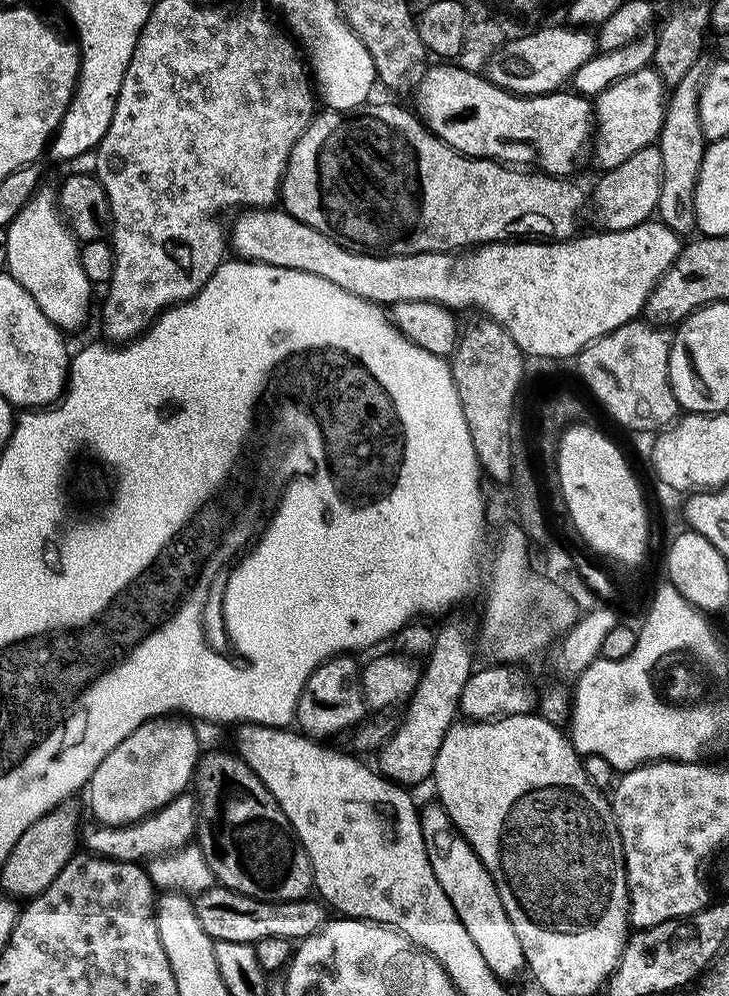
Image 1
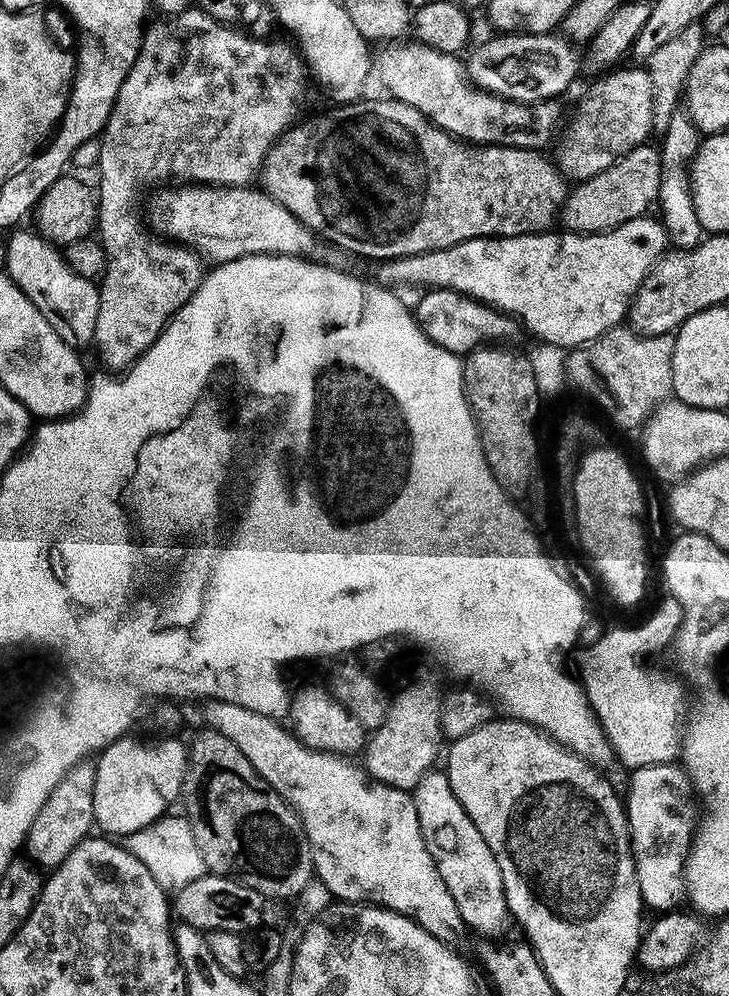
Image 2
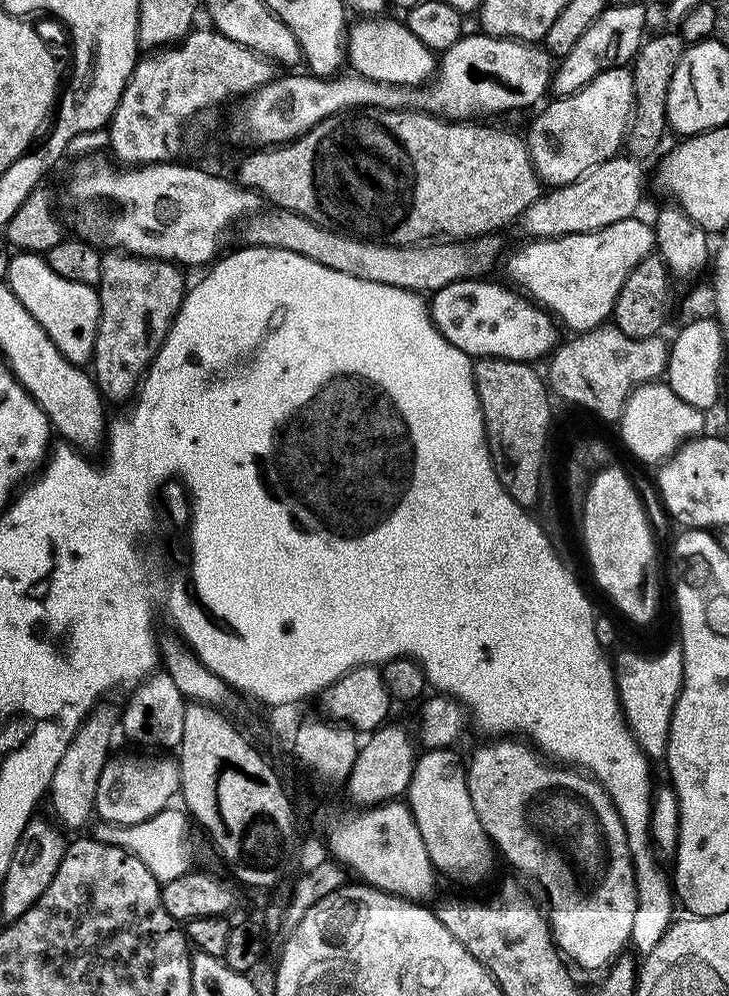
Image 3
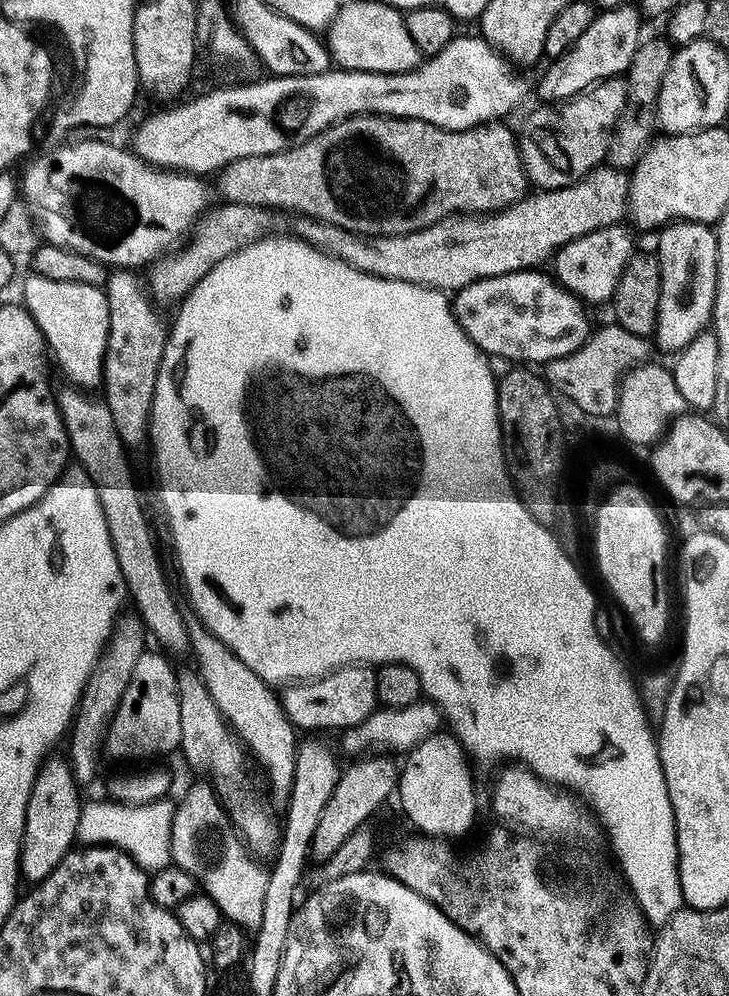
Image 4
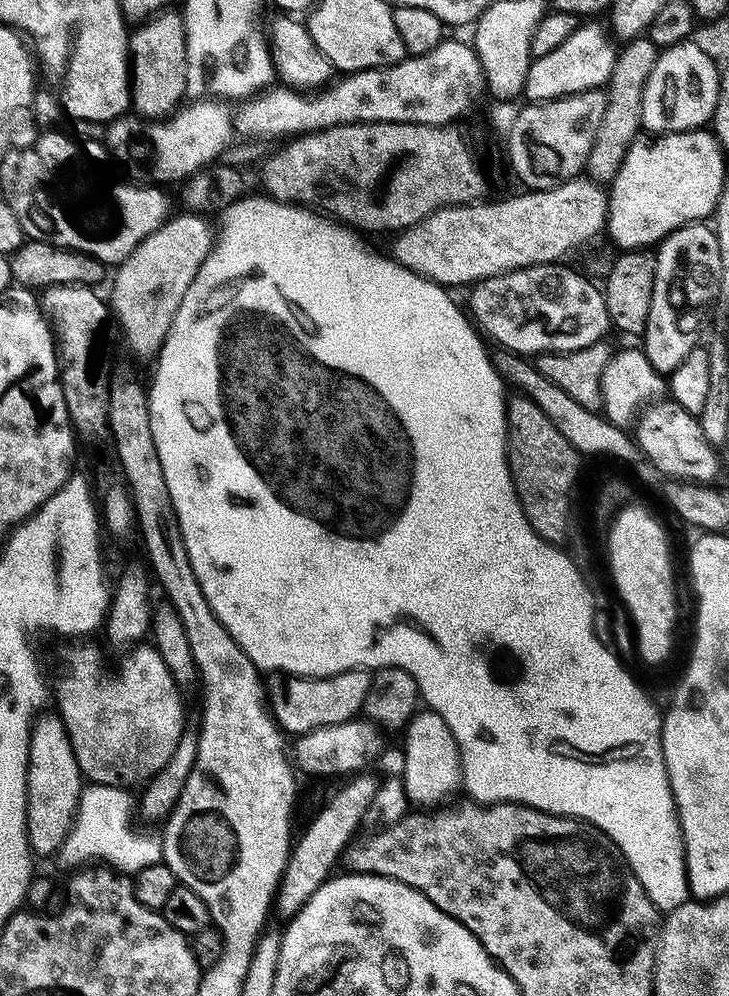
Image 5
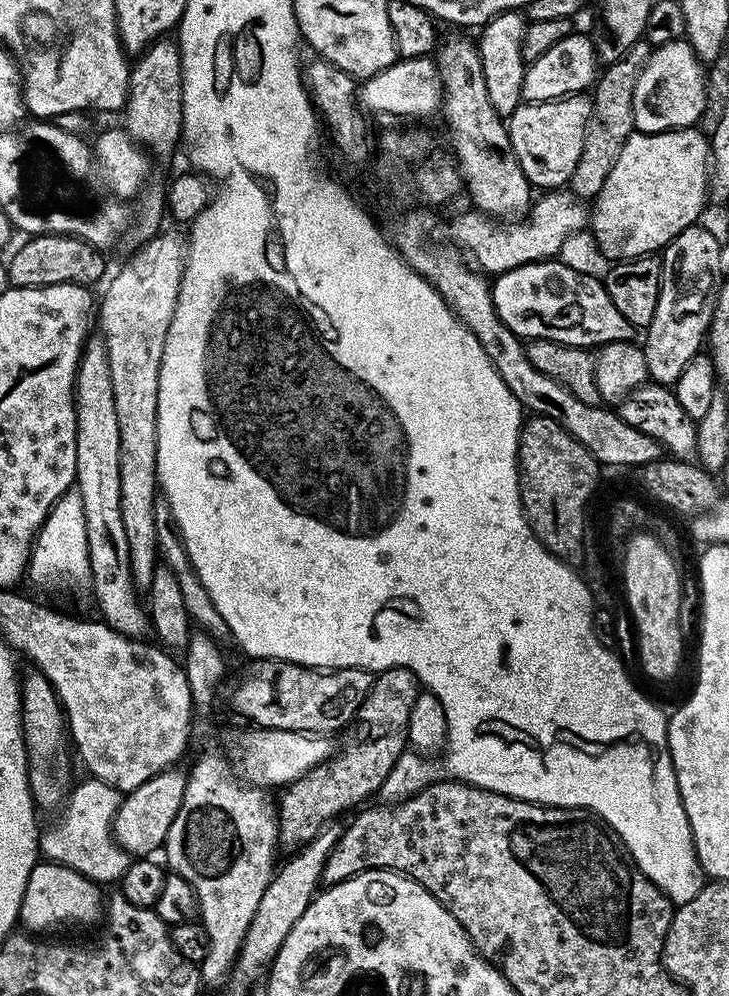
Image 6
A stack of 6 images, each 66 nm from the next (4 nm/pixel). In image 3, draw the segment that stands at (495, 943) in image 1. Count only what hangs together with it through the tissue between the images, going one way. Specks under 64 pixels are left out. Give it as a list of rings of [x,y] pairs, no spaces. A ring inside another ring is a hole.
[[[429,748],[417,755],[406,803],[418,826],[418,834],[422,834],[433,869],[460,884],[476,884],[487,878],[494,849],[478,814],[474,814],[465,765],[454,753],[452,748]]]

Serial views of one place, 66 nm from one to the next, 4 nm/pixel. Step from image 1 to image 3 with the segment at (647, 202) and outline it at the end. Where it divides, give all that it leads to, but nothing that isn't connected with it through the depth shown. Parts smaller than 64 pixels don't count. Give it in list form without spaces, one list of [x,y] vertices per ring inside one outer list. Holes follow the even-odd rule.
[[[617,154],[611,160],[602,162],[586,174],[582,174],[574,182],[562,184],[545,191],[540,199],[524,211],[522,225],[532,238],[547,238],[549,236],[569,236],[583,232],[597,232],[606,226],[614,226],[614,222],[622,222],[626,218],[636,216],[636,207],[640,204],[640,195],[644,192],[644,172],[640,169],[641,161],[627,154]]]

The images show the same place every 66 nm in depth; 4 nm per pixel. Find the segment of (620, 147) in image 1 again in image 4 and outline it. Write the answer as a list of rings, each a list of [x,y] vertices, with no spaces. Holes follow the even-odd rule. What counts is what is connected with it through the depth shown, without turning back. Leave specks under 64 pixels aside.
[[[613,78],[598,84],[593,84],[587,92],[573,96],[570,100],[559,102],[544,102],[524,120],[524,125],[518,128],[518,143],[520,145],[520,161],[524,163],[524,174],[537,189],[565,188],[578,182],[595,168],[605,163],[608,154],[608,143],[616,130],[616,122],[620,119],[627,100],[628,87],[620,78]]]

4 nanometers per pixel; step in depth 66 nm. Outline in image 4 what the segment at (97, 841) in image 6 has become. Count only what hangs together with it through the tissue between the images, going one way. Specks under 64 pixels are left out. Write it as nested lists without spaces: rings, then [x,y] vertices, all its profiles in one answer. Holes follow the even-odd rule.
[[[165,798],[141,805],[123,805],[113,800],[104,800],[86,802],[81,807],[76,832],[76,840],[81,845],[122,849],[150,874],[171,865],[172,828],[176,813],[174,800]]]

